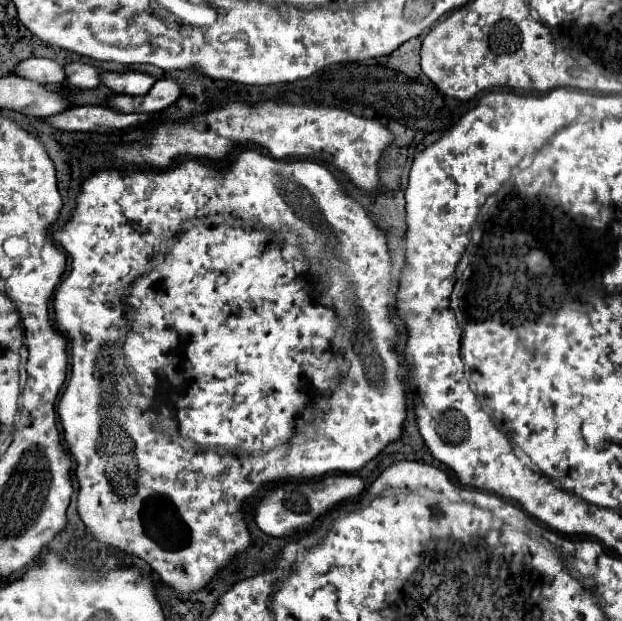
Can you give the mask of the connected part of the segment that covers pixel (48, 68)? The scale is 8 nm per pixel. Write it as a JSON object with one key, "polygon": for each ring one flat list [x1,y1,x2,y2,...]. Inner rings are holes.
{"polygon":[[26,59,18,65,16,75,24,77,24,79,32,79,44,85,56,85,56,83,64,83,64,67,52,59]]}

